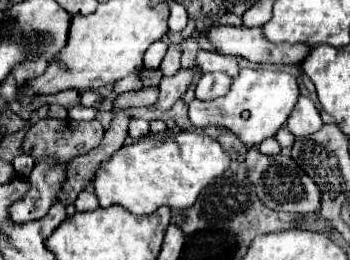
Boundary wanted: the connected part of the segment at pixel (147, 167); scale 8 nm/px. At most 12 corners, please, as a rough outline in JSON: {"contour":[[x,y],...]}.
{"contour":[[194,131],[144,137],[94,177],[100,207],[188,209],[230,167]]}

